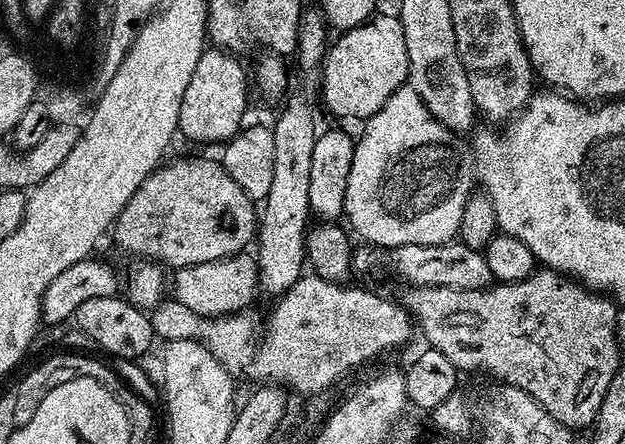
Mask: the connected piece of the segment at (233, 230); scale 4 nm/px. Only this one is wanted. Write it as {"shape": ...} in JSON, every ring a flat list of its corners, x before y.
{"shape":[[215,157,192,158,189,162,180,158,177,162,167,162,152,171,138,192,134,192,127,211,118,219,119,225,128,226,128,250,136,254,132,256,159,260,165,267,179,268,218,262,222,258,241,253,246,247,244,245,248,241,251,243,258,234,257,203,252,201,249,194,242,192,242,188,238,188,230,172,226,172,224,165]]}

